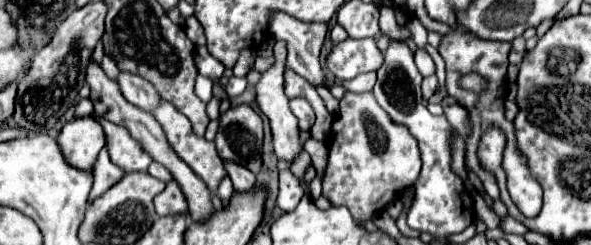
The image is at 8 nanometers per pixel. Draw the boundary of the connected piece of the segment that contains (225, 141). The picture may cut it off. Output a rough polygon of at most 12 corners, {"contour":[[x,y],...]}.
{"contour":[[241,104],[221,116],[223,160],[259,174],[263,120]]}

